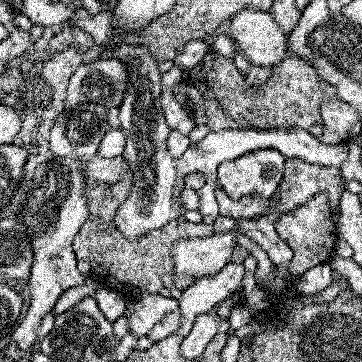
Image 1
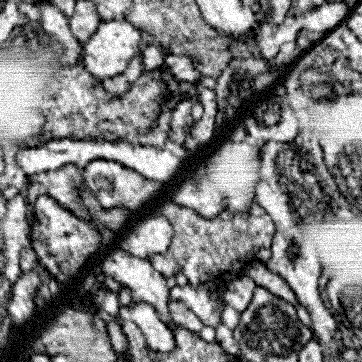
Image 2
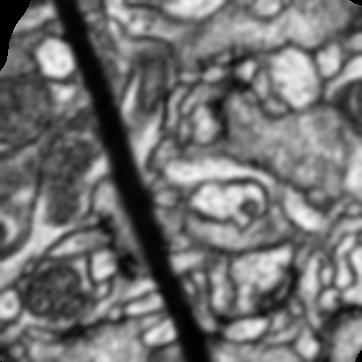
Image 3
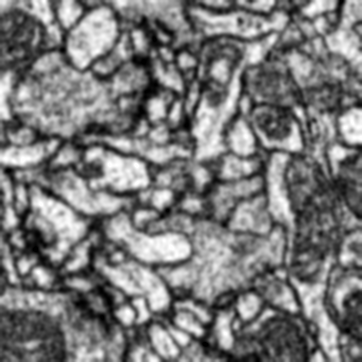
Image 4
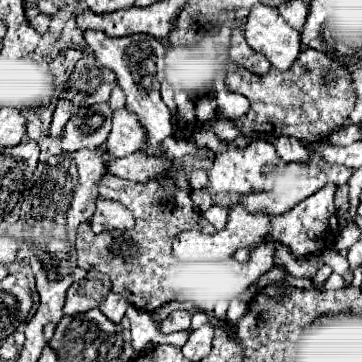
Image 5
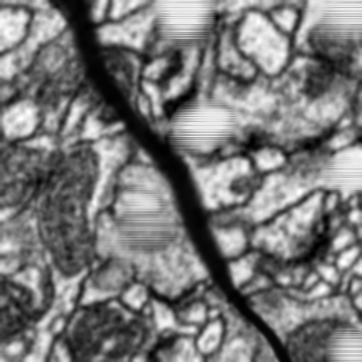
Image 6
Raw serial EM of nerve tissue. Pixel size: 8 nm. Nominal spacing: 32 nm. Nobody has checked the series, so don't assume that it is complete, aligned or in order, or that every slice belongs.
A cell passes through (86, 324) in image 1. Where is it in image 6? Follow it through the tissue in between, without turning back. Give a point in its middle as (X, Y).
(109, 337)

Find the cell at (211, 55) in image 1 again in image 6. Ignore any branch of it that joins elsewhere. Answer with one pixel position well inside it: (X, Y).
(301, 105)

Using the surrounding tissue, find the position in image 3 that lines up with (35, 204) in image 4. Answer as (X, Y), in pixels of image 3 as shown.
(286, 260)

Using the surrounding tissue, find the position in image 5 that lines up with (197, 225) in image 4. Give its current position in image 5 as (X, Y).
(164, 225)

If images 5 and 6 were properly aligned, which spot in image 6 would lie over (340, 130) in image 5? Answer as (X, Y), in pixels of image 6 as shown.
(328, 137)

